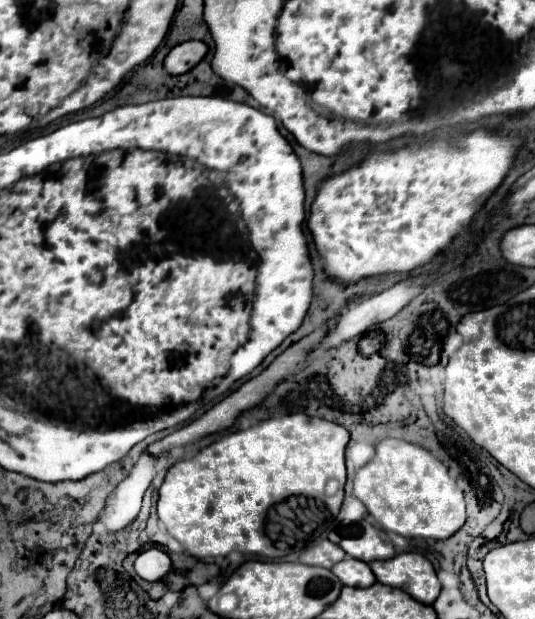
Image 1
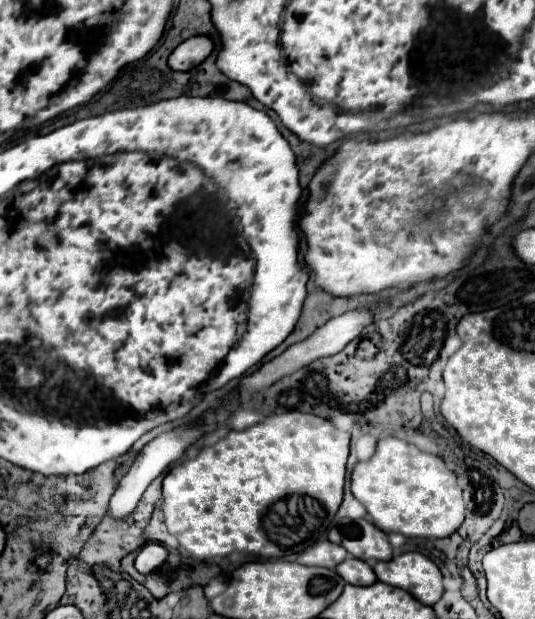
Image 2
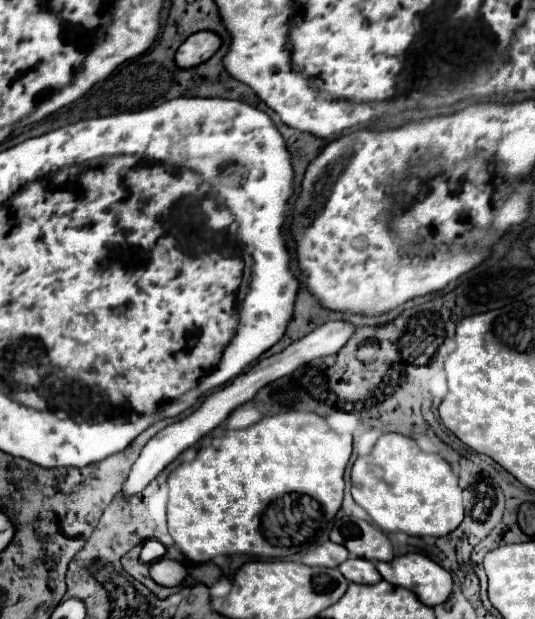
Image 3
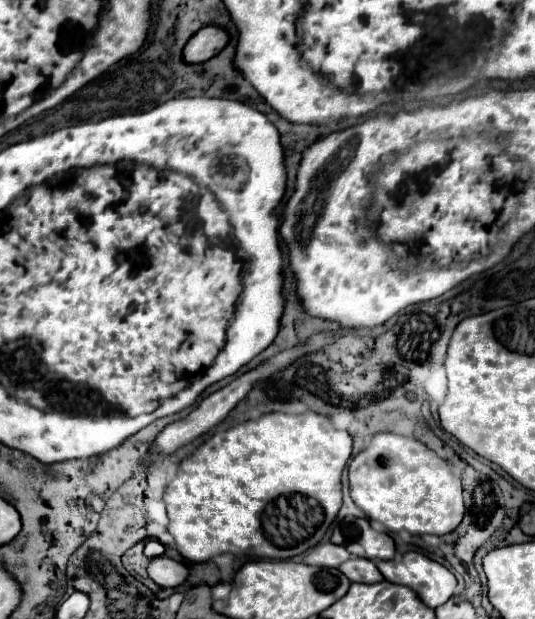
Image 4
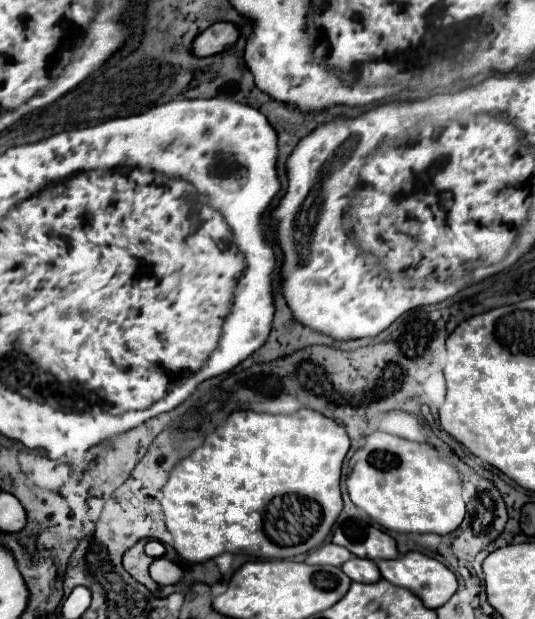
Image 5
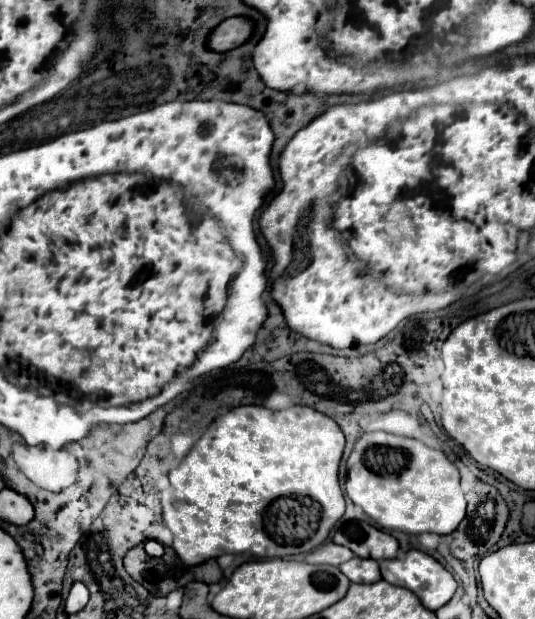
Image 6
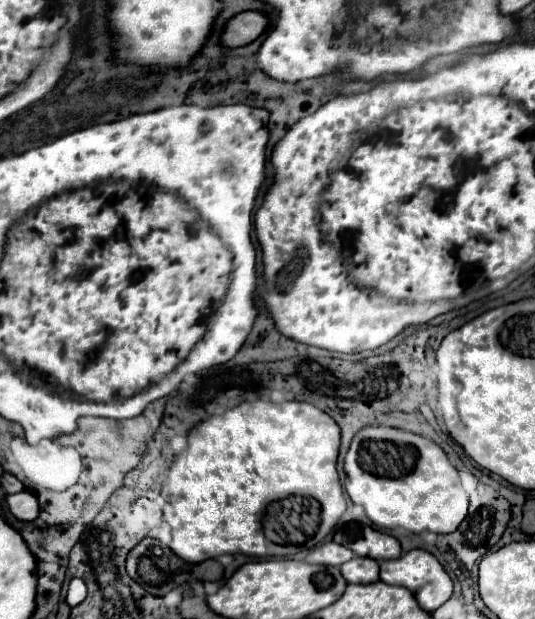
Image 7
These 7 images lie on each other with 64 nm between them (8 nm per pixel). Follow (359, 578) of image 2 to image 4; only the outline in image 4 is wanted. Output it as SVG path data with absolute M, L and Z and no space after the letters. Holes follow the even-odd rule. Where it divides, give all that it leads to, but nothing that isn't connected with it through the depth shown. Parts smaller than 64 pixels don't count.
M350 558L346 560L340 570L352 580L352 582L364 582L364 584L374 584L374 582L382 582L384 576L380 574L380 570L376 568L376 564L368 558Z

